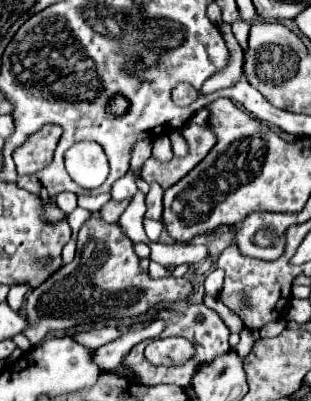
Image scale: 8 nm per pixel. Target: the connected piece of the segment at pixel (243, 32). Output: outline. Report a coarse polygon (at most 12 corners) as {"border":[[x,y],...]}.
{"border":[[237,20],[231,24],[235,38],[245,53],[250,25]]}

